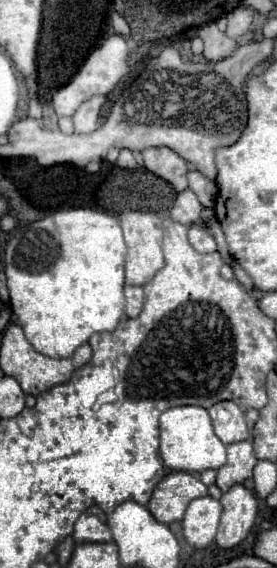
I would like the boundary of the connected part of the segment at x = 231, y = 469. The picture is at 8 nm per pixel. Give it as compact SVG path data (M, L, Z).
M250 440L230 444L228 446L228 464L218 470L216 486L222 492L226 492L232 484L252 478L252 470L256 466L256 462L258 462L258 458L254 454L254 446Z

